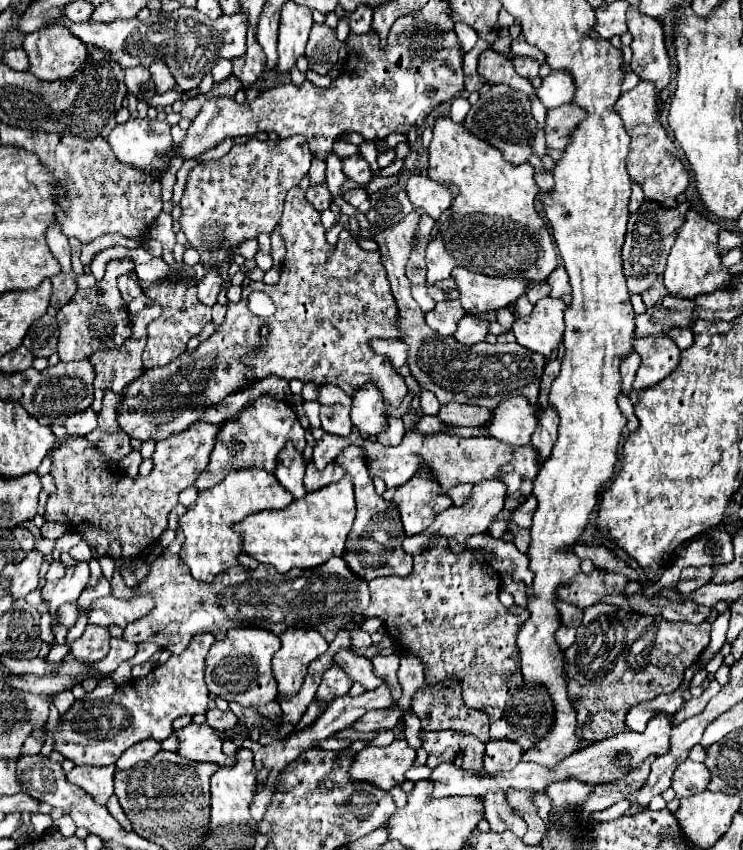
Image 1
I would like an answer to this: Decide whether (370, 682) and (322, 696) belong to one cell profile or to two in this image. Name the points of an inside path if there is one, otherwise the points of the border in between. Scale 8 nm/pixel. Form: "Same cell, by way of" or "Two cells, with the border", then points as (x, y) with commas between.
Two cells, with the border (334, 664), (340, 665), (345, 671), (345, 673), (347, 673), (347, 675), (351, 677), (354, 683)

